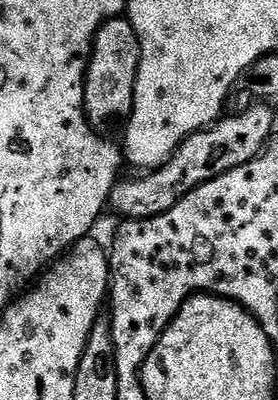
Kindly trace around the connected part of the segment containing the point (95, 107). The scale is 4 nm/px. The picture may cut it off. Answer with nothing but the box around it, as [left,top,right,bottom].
[85,17,140,135]

